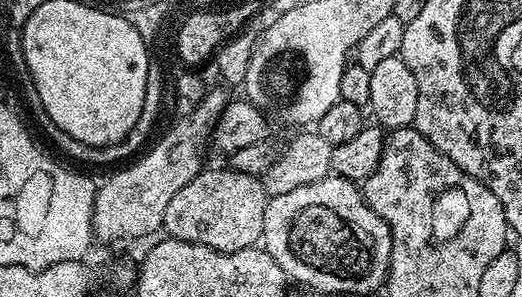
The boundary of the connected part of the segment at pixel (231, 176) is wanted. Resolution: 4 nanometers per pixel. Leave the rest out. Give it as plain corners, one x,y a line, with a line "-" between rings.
205,167
172,196
163,215
163,229
169,232
166,234
172,240
199,243
215,251
234,253
252,249
262,240
263,215
269,198
260,176
240,173
228,167

